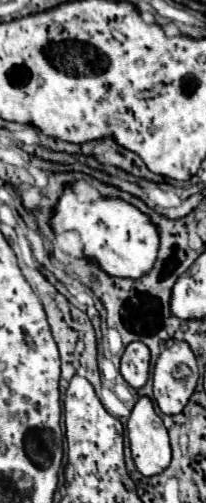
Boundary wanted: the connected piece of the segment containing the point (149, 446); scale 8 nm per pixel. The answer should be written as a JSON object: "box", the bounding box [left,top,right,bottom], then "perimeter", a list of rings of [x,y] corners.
{"box":[127,397,171,475],"perimeter":[[[141,397],[127,421],[127,429],[129,429],[129,443],[131,443],[131,453],[133,453],[133,461],[135,467],[139,469],[141,475],[157,475],[161,473],[169,463],[171,463],[171,445],[169,445],[169,435],[167,429],[161,421],[161,417],[155,413],[153,403],[149,397]]]}

